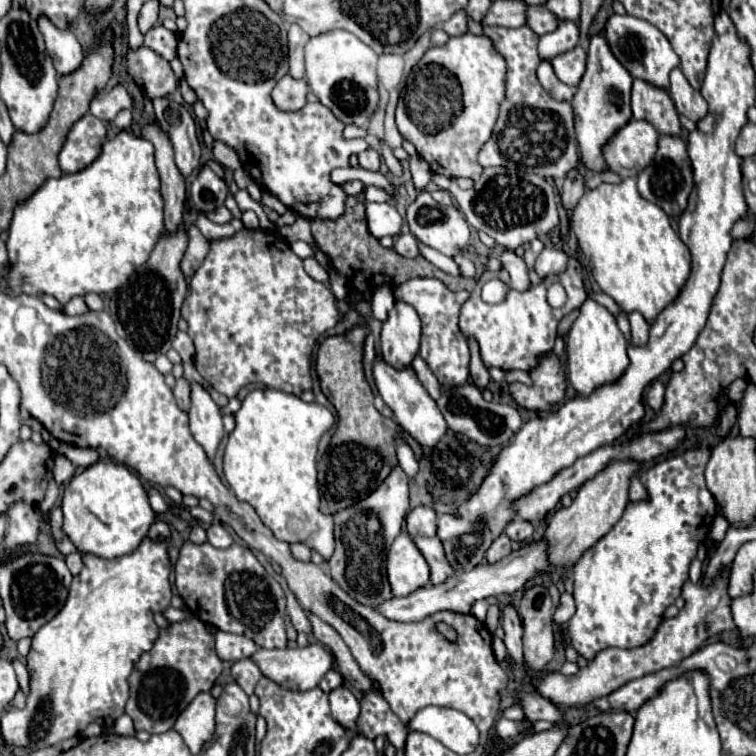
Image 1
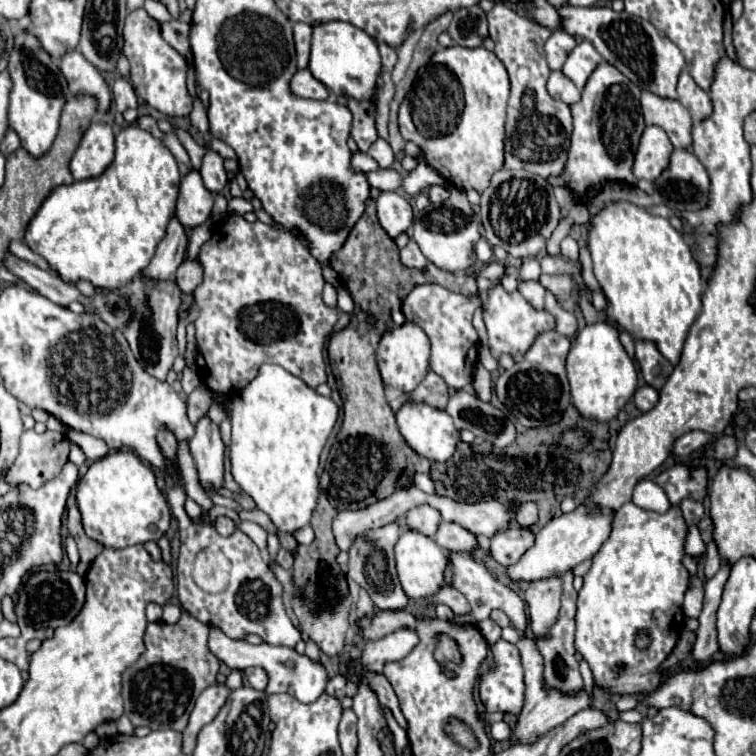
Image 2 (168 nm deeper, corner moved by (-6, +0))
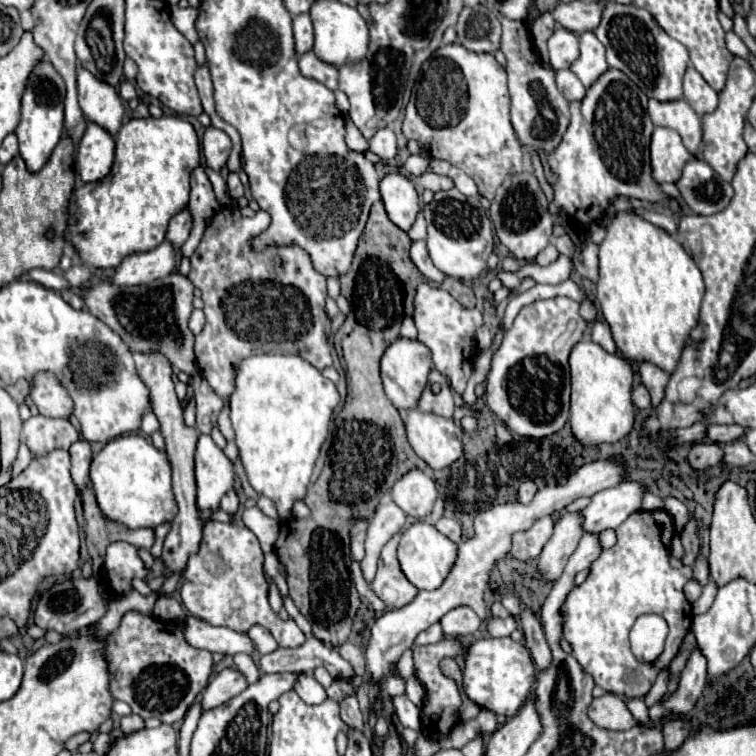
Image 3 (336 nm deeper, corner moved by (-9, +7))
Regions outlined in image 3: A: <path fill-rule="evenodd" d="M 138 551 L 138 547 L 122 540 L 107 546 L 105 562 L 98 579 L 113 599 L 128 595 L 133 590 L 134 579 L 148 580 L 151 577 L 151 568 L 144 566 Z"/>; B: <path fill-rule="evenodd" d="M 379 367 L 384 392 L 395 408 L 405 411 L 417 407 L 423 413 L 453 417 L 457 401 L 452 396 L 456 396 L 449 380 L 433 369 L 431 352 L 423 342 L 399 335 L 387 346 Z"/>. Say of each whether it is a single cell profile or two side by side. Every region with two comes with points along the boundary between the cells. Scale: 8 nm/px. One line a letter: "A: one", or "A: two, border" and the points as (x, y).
A: one
B: two, border (433, 369), (427, 375), (425, 386), (416, 402), (417, 406)

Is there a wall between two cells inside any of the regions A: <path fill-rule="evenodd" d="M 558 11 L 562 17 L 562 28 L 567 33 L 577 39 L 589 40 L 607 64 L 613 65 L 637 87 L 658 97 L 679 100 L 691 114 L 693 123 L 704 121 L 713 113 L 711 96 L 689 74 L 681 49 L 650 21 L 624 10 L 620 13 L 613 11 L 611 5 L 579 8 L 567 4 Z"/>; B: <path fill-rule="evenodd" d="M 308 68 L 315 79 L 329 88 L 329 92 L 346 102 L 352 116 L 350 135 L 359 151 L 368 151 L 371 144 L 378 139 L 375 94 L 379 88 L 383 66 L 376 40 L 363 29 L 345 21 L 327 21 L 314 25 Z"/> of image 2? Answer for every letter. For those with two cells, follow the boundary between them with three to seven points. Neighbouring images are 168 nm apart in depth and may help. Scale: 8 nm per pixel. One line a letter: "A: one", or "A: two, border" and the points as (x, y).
A: two, border (685, 68), (680, 71), (675, 87), (678, 99)
B: two, border (374, 96), (370, 99), (357, 99), (353, 96), (347, 96), (344, 100)

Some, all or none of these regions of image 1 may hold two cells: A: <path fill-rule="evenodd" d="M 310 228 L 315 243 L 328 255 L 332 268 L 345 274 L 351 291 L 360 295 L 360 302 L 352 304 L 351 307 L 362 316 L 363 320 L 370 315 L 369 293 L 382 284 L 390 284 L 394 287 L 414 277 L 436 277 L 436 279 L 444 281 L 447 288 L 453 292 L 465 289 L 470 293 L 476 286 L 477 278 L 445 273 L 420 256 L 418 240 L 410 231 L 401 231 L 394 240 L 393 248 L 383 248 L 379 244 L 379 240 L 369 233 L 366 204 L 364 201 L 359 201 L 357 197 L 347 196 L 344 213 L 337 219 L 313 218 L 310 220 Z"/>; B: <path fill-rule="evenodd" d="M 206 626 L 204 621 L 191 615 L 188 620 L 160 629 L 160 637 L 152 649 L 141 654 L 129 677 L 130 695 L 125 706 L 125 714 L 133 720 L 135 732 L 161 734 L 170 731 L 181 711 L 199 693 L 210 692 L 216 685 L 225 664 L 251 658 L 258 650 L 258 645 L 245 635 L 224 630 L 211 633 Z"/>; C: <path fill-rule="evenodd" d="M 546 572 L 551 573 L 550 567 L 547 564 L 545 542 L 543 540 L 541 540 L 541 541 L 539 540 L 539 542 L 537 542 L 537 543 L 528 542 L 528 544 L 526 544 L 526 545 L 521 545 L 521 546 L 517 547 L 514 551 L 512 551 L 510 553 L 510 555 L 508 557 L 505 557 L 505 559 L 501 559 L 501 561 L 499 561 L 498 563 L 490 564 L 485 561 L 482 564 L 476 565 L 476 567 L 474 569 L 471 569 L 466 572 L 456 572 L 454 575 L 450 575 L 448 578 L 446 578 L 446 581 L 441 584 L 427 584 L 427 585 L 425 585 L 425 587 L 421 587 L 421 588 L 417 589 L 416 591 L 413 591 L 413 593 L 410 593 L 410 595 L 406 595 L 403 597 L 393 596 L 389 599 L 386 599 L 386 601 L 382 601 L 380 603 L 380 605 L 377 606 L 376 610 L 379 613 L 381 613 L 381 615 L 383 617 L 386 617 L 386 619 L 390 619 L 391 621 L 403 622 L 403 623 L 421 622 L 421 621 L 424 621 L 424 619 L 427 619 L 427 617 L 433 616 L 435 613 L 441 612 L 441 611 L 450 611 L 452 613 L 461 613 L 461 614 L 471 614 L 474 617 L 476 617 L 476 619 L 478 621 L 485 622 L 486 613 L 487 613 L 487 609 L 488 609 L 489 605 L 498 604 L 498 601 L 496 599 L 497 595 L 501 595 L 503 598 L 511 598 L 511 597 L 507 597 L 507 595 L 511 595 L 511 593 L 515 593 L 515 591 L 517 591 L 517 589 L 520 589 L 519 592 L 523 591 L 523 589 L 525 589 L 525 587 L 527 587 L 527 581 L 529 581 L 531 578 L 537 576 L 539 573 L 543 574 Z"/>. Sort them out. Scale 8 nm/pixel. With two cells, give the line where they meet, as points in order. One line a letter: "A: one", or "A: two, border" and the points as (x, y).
A: two, border (392, 248), (403, 256), (419, 256)
B: two, border (214, 633), (216, 654), (226, 663)
C: two, border (495, 597), (489, 596), (478, 600), (470, 608), (470, 613)

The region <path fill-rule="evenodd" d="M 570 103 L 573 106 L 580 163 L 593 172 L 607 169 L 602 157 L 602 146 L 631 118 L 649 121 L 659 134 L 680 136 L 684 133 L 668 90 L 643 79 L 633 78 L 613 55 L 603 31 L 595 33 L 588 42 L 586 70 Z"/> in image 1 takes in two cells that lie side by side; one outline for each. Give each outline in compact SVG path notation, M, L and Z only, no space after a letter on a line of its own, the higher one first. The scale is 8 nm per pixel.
M604 32L595 33L588 42L585 73L579 83L577 93L570 102L574 112L580 163L593 172L602 172L607 169L605 159L602 157L602 146L632 118L630 97L633 80L631 73L613 55Z
M634 78L630 106L632 119L649 121L659 134L683 135L678 111L668 90Z

